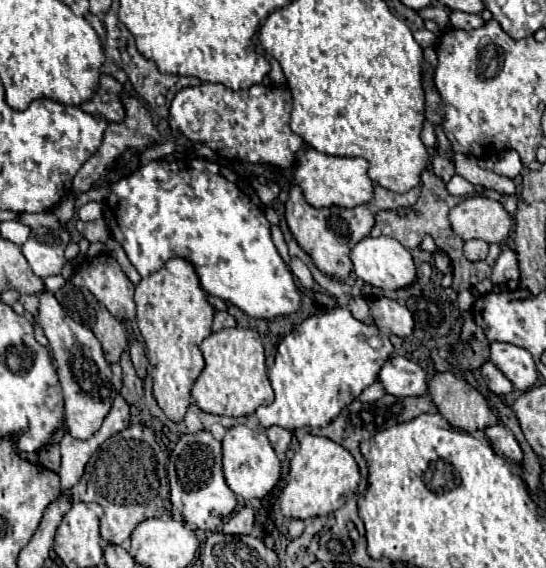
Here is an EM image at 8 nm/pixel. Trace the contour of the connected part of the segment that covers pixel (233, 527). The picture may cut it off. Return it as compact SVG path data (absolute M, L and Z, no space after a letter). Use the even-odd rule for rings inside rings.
M242 508L240 512L236 512L224 526L222 532L224 534L250 534L254 526L254 510L250 508Z

